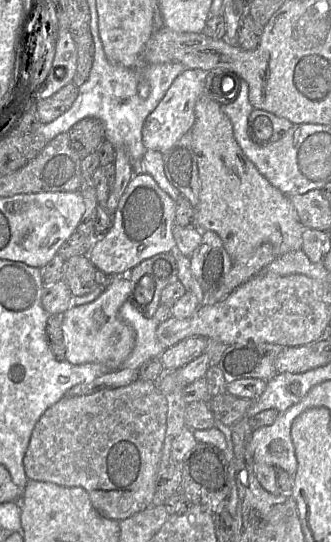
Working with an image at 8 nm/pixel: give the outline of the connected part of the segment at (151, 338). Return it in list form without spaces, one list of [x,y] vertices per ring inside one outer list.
[[[124,301],[119,309],[120,317],[135,331],[135,344],[119,369],[138,369],[149,358],[159,357],[166,349],[156,337],[159,322],[143,316],[129,301]]]

